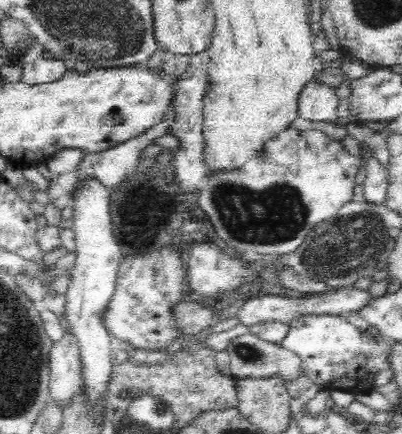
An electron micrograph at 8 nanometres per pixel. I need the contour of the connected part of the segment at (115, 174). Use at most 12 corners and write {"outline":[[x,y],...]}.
{"outline":[[175,108],[146,132],[118,146],[85,153],[75,184],[118,184],[138,156],[174,126]]}

